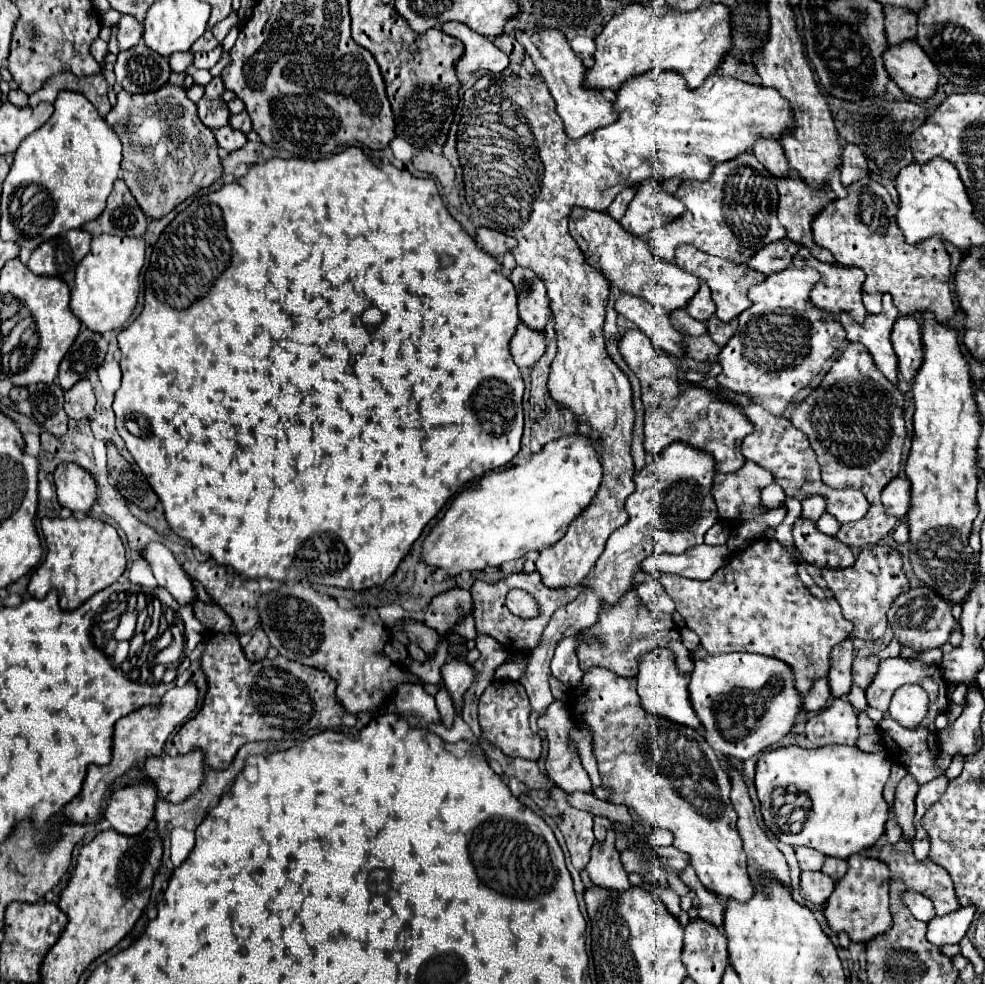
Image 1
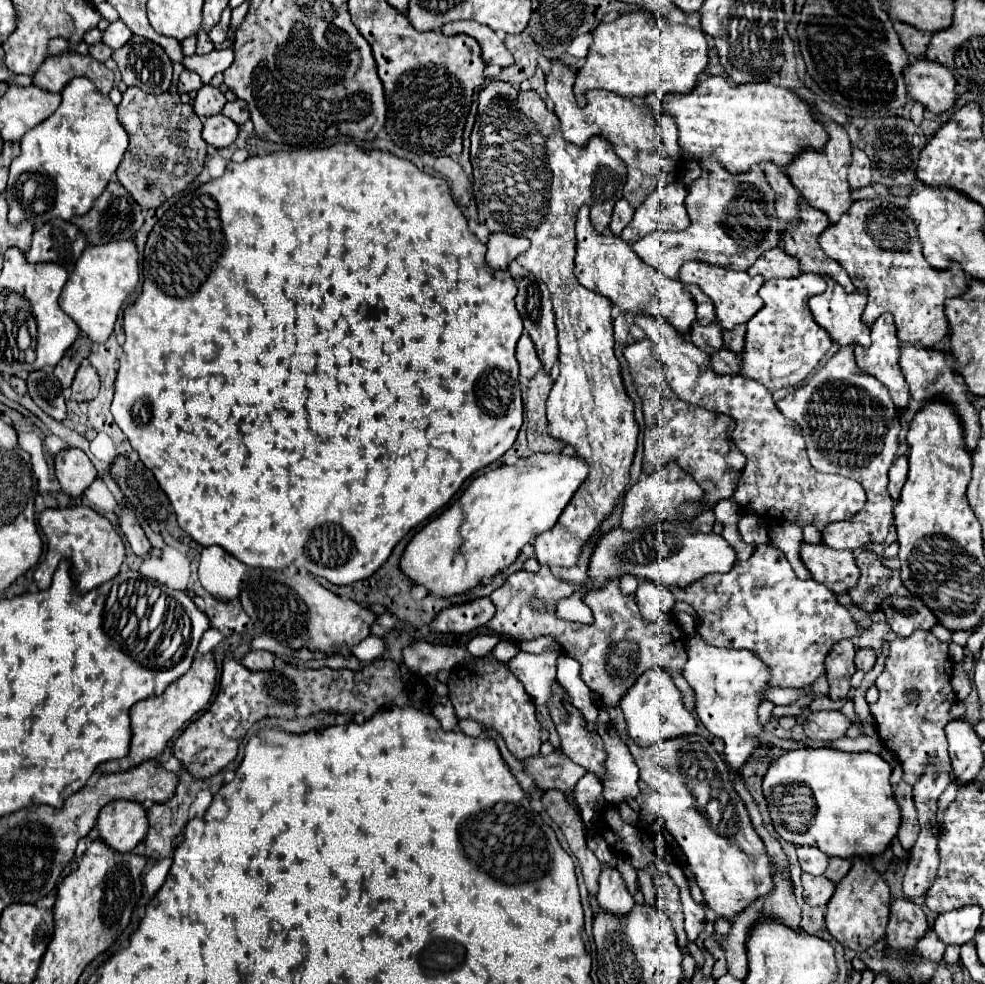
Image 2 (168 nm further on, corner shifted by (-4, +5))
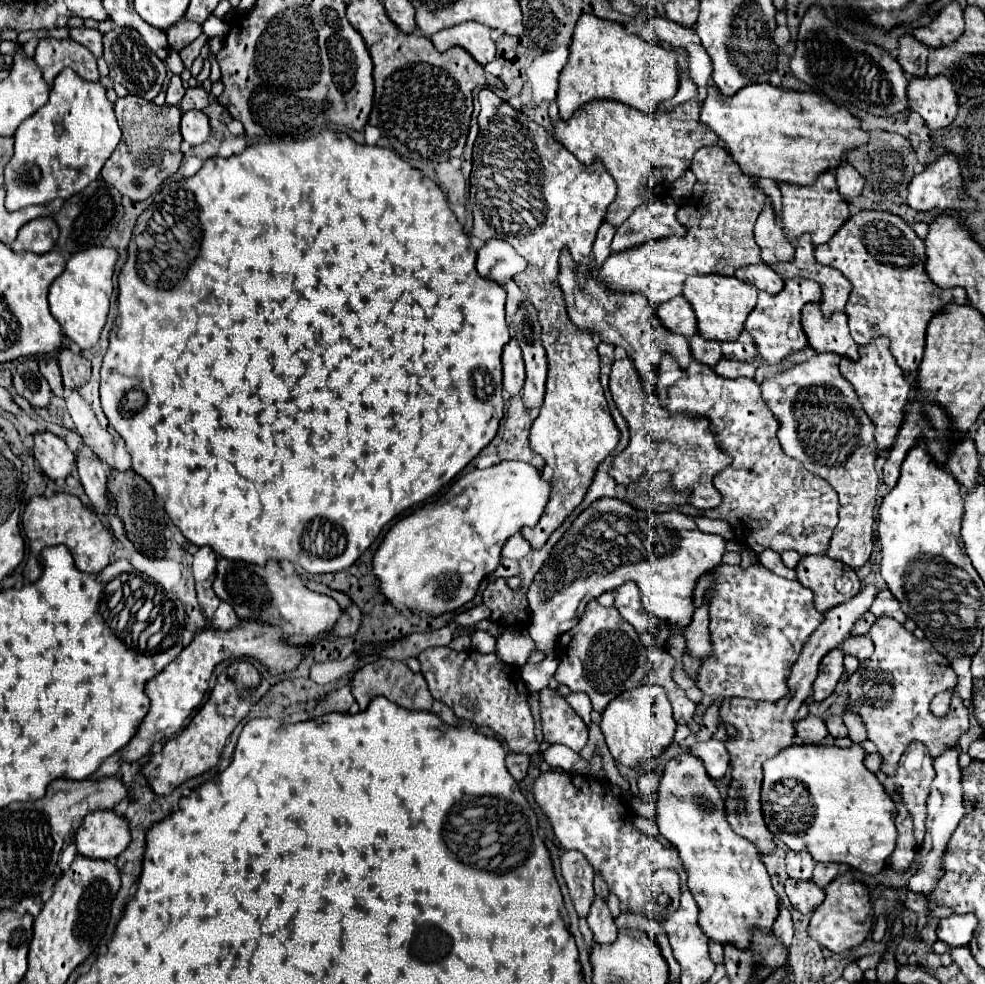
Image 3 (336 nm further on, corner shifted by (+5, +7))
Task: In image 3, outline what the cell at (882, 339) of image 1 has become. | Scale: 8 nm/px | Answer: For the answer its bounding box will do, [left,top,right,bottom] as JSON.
[841,336,913,448]

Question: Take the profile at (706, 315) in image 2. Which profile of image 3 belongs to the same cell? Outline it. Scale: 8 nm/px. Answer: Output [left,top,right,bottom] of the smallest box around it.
[657,294,695,338]

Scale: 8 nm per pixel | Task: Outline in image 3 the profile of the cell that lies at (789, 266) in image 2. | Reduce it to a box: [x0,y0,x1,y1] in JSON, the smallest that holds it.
[735,264,783,294]

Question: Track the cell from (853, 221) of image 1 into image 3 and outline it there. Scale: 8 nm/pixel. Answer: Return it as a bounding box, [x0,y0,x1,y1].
[815,210,967,374]

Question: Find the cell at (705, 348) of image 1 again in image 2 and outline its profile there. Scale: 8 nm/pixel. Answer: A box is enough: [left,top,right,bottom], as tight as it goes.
[710,348,742,374]

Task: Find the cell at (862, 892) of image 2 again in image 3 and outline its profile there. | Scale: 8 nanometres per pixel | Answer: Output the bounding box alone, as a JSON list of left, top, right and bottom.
[809,870,873,954]

